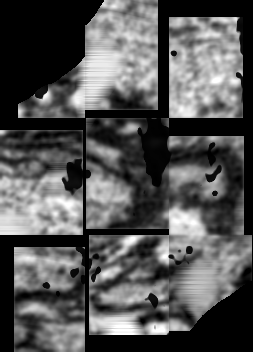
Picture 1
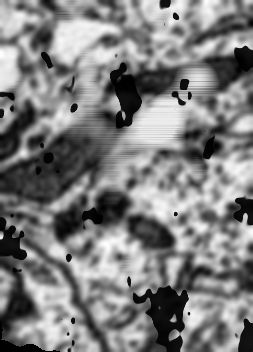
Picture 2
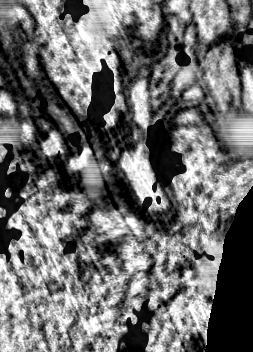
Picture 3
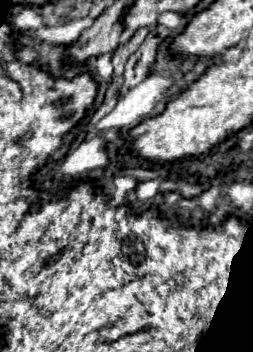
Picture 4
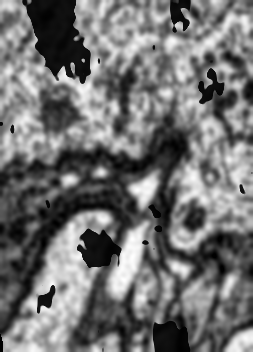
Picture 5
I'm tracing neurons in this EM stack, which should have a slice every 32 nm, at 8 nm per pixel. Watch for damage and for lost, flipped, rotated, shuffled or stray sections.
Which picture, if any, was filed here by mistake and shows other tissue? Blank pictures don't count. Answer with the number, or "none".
2

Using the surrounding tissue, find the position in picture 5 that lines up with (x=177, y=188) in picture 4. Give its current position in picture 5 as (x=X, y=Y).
(x=41, y=189)

